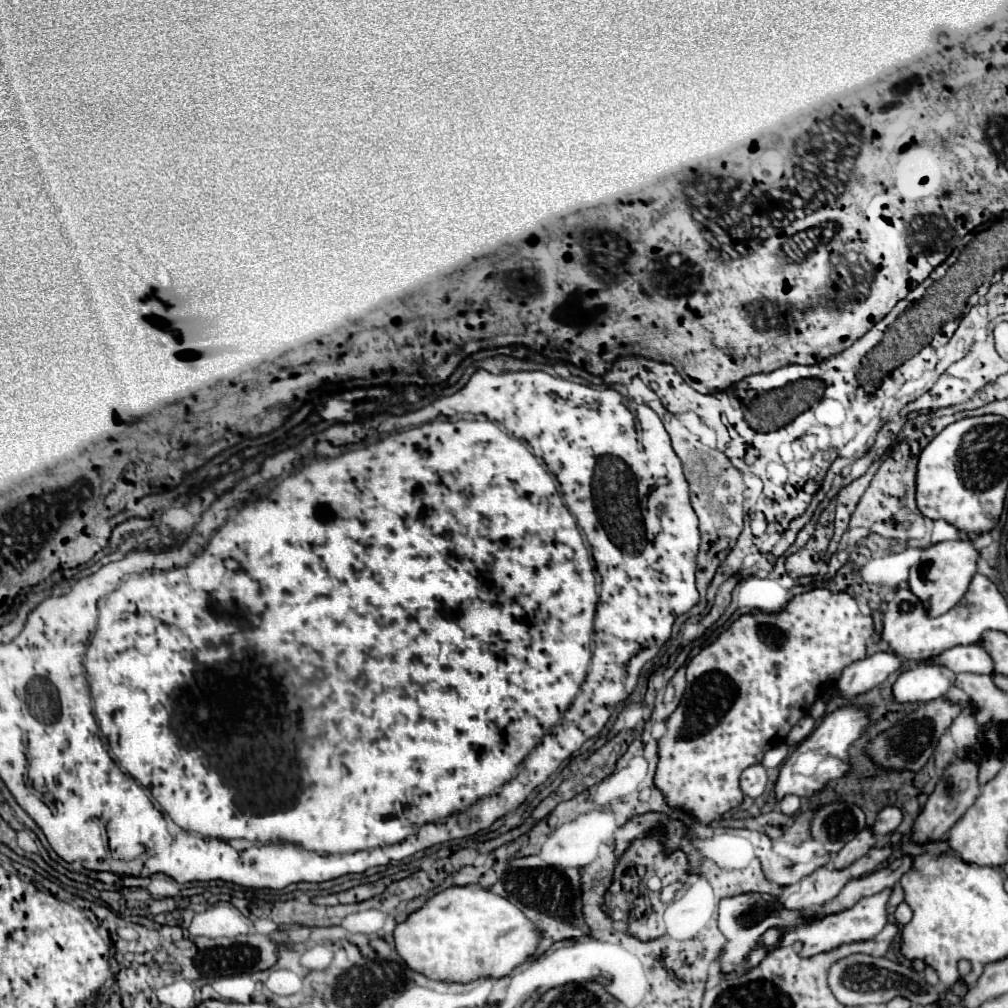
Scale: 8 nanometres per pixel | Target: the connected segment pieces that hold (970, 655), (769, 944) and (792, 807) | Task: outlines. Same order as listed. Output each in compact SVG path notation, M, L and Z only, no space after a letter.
M955 646L945 650L945 654L939 654L937 658L931 658L933 662L941 662L943 666L949 666L953 672L973 672L973 674L993 674L993 660L991 656L981 650L979 646Z
M769 928L769 930L761 936L759 944L765 946L765 948L773 948L773 946L777 946L777 944L781 942L781 936L783 936L783 930L781 930L781 928Z
M793 794L785 796L785 798L779 802L779 810L781 810L783 814L793 814L797 808L799 808L799 796L793 796Z

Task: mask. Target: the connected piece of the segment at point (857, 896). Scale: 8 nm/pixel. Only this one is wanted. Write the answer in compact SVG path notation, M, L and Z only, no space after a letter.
M903 856L873 874L851 880L831 902L819 906L811 914L811 918L825 918L829 914L837 914L841 910L851 908L855 902L859 902L865 896L873 896L885 888L893 888L893 884L899 882L899 878L909 870L909 866L911 866L911 856Z

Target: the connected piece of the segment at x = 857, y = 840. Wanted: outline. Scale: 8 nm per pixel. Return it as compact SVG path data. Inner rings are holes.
M867 828L861 834L857 834L841 852L837 852L837 856L833 860L833 868L835 870L843 870L843 868L851 866L855 860L859 860L861 856L865 856L873 846L875 846L875 836Z

